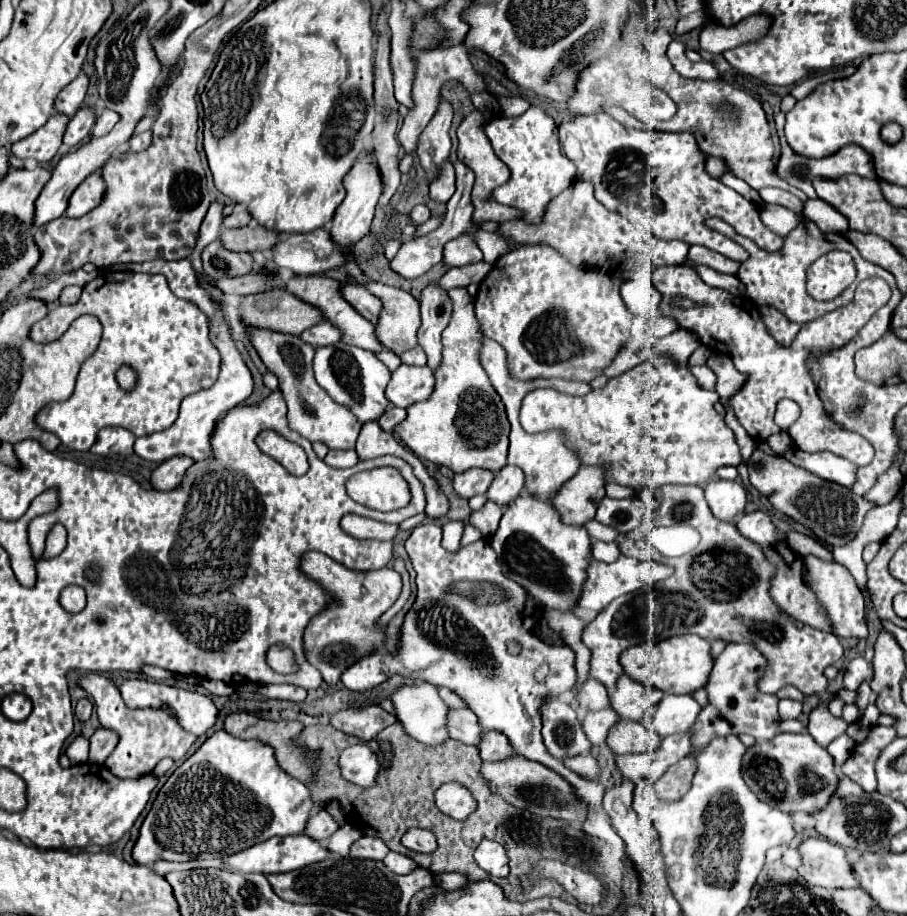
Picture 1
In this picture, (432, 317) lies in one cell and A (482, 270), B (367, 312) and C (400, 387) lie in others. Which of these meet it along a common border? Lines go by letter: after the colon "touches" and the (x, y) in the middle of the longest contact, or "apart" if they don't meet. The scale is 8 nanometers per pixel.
A: touches (439, 286)
B: apart
C: touches (429, 368)

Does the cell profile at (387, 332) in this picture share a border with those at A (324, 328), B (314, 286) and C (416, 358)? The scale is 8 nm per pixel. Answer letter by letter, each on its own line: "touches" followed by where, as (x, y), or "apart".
A: apart
B: touches (377, 339)
C: touches (407, 349)

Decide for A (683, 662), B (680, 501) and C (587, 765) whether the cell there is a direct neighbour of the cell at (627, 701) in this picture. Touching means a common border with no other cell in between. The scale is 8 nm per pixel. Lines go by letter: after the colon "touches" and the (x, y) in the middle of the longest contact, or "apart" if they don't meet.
A: touches (643, 683)
B: touches (616, 682)
C: apart

